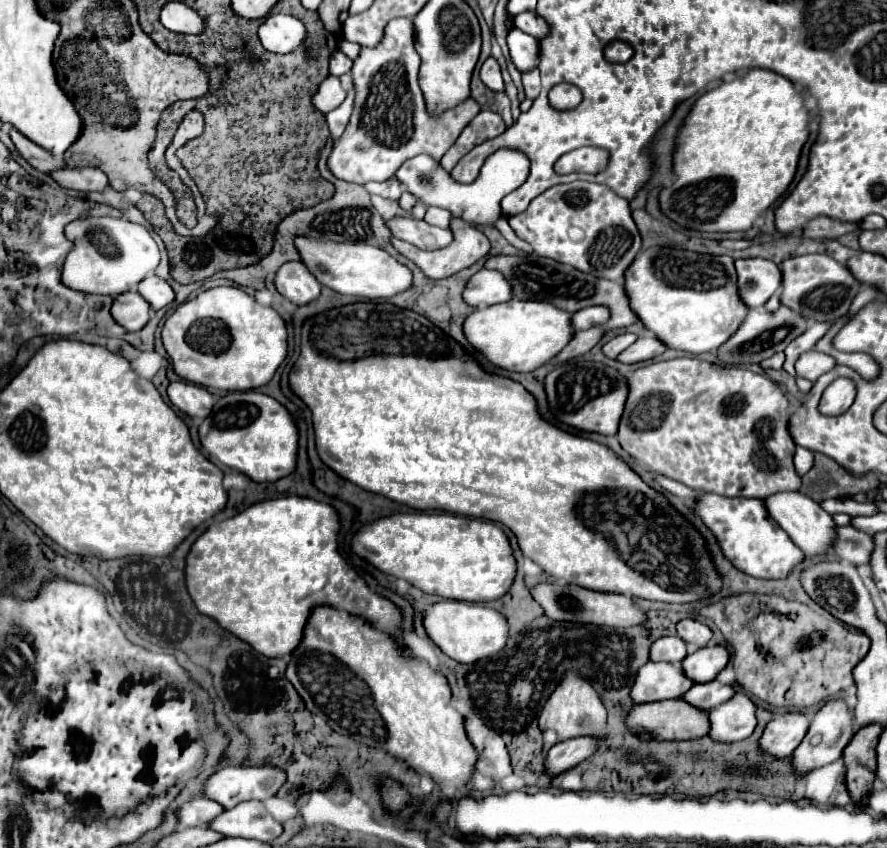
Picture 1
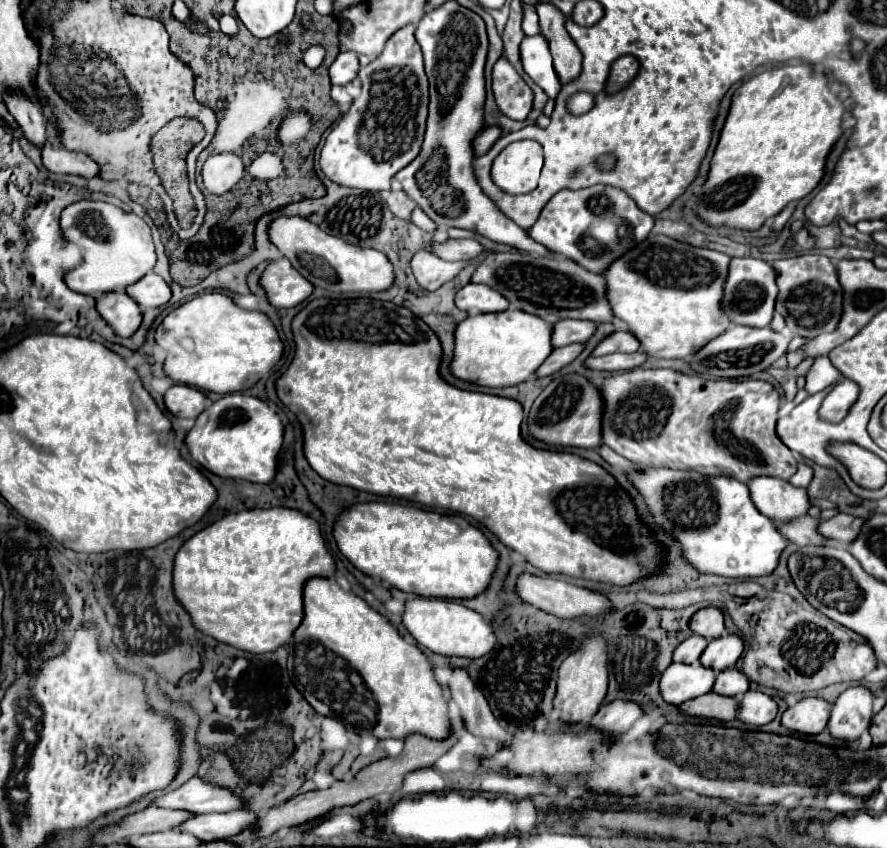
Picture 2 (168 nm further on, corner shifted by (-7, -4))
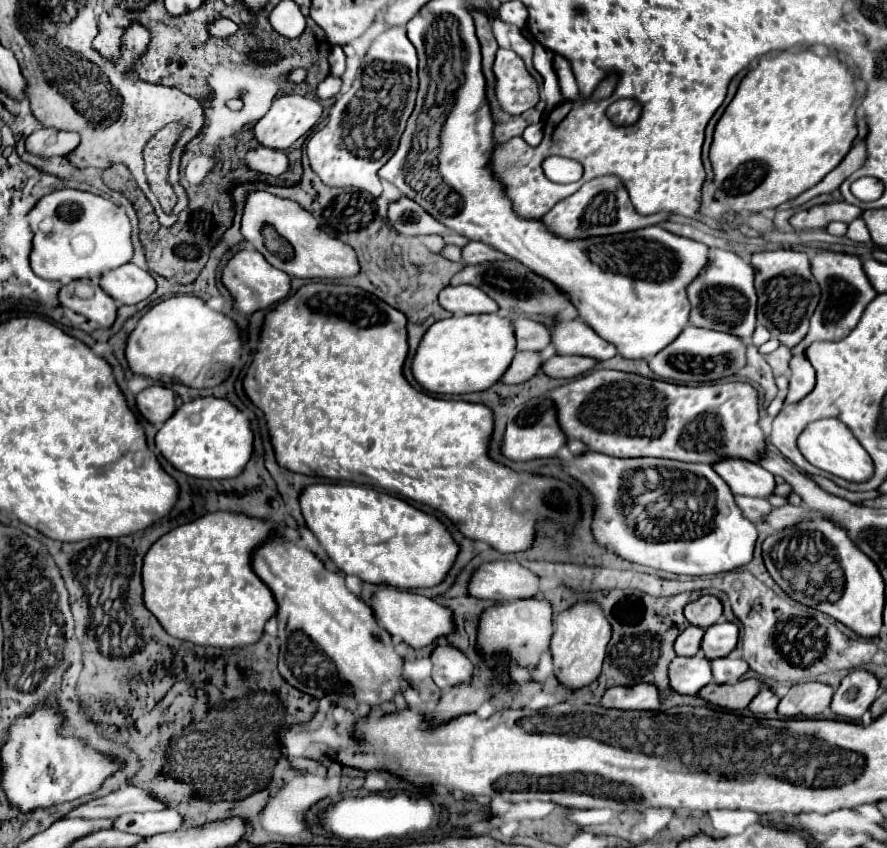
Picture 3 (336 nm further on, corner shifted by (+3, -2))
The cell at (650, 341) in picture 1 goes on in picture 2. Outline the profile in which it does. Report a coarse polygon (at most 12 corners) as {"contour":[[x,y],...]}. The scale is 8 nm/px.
{"contour":[[643,350],[633,354],[607,354],[589,358],[585,364],[595,370],[623,372],[647,362]]}

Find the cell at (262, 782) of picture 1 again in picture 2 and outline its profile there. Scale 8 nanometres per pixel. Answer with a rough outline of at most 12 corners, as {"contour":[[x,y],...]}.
{"contour":[[191,778],[155,806],[193,814],[245,806],[231,788]]}

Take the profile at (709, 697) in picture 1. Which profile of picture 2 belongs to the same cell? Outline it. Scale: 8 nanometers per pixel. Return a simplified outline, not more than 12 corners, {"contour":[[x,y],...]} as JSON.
{"contour":[[735,668],[717,674],[711,692],[739,698],[749,690],[747,676]]}

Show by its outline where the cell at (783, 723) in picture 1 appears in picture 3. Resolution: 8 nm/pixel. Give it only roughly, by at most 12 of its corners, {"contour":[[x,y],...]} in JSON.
{"contour":[[795,684],[777,706],[783,718],[817,718],[835,690]]}

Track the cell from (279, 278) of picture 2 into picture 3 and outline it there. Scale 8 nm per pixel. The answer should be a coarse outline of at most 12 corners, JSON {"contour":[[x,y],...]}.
{"contour":[[239,250],[221,282],[241,314],[287,298],[291,278]]}

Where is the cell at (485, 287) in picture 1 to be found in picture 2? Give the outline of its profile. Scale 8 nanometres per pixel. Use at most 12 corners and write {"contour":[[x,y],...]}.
{"contour":[[469,282],[455,304],[467,314],[501,312],[507,298],[489,286]]}

